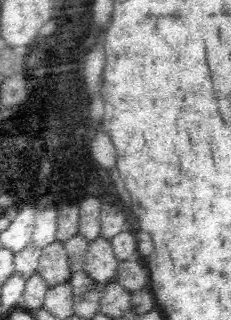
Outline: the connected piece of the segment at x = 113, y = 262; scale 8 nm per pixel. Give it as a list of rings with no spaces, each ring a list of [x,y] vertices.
[[[101,235],[90,242],[85,255],[83,271],[99,286],[107,286],[117,274],[118,259],[109,240]]]

